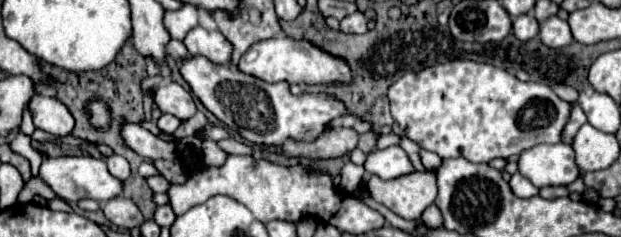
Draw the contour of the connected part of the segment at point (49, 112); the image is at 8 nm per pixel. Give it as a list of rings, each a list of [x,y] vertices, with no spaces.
[[[36,94],[30,104],[28,104],[32,118],[34,118],[34,126],[42,128],[54,136],[68,136],[74,130],[74,118],[68,112],[68,108],[56,100],[56,98],[46,98]]]

